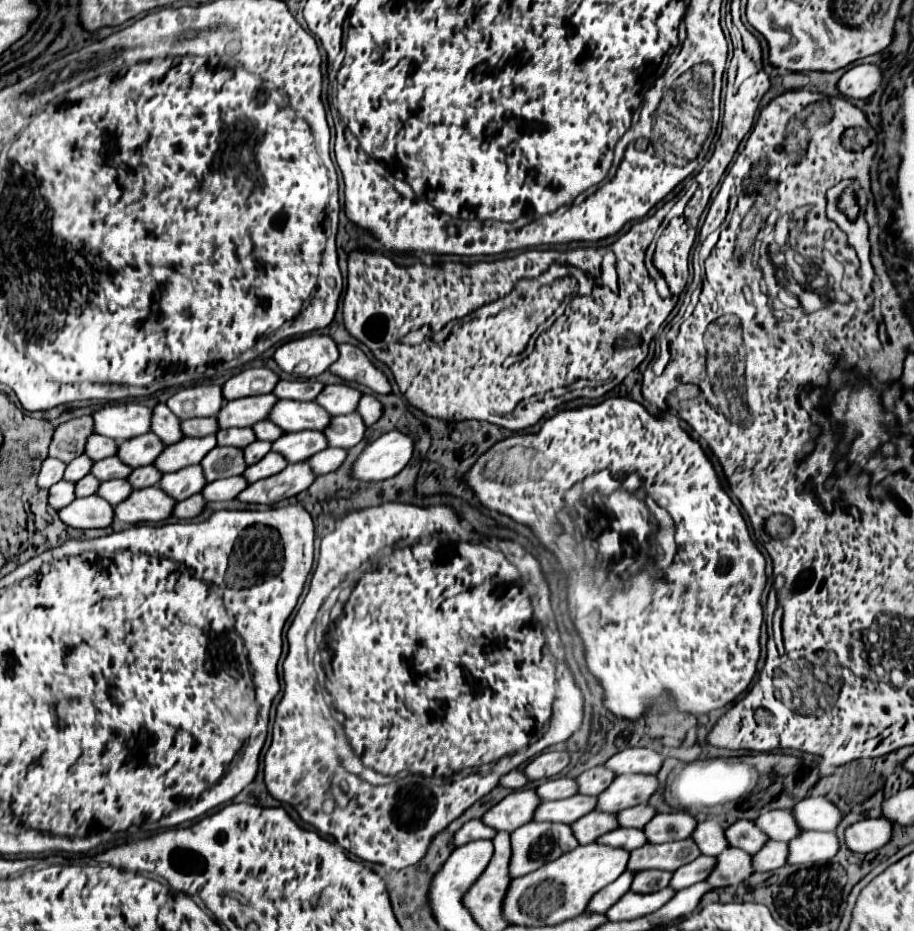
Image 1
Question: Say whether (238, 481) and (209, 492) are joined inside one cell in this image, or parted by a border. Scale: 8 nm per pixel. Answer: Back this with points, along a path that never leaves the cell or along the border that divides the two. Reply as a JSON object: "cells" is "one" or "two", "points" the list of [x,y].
{"cells":"one","points":[[223,488]]}

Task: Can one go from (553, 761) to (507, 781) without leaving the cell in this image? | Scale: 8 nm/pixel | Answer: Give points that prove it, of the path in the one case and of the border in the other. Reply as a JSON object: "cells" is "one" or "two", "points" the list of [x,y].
{"cells":"two","points":[[522,768],[523,773],[526,774],[526,776],[531,781]]}

